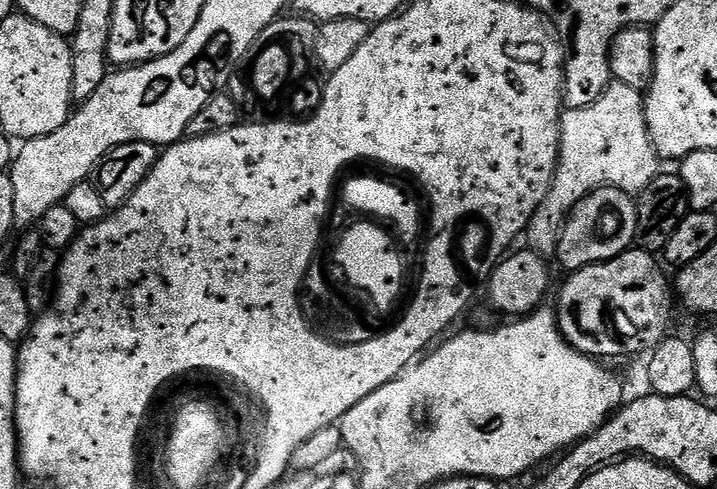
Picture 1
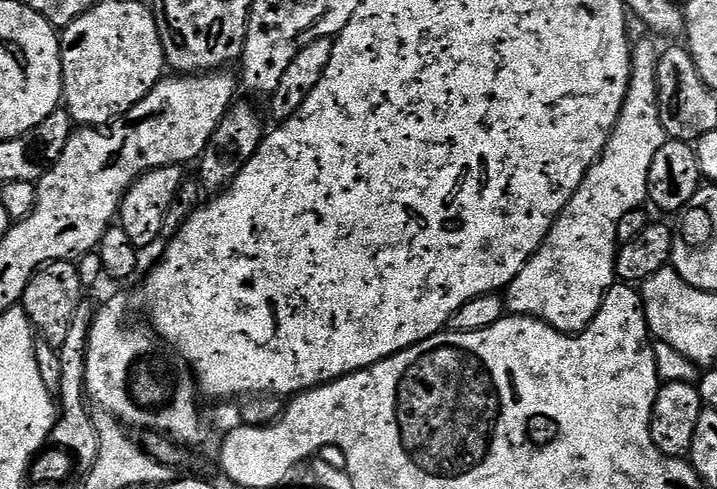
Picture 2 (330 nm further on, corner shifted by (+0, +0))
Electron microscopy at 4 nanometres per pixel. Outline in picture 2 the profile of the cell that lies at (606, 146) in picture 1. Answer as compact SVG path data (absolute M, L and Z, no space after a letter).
M636 40L632 49L632 73L630 74L630 86L628 93L624 99L622 110L618 114L618 122L614 126L614 130L610 134L610 138L606 142L604 151L600 153L600 157L596 160L596 165L588 169L587 174L582 178L582 186L578 186L578 190L574 194L574 198L570 198L570 202L562 210L562 214L554 222L554 226L548 231L548 237L544 239L544 245L540 247L534 255L526 262L526 266L522 266L522 270L508 284L506 289L506 308L509 313L518 316L533 316L536 320L544 320L551 328L558 332L566 332L569 334L579 334L584 329L592 325L592 319L599 314L600 307L603 306L604 300L608 296L614 281L616 280L616 253L618 251L618 241L616 231L618 230L618 222L622 222L625 214L630 214L630 210L635 208L644 208L648 200L648 179L650 178L650 166L654 162L654 157L658 155L658 150L662 150L665 142L664 127L662 126L662 118L658 110L658 62L660 61L660 52L651 44L653 41Z

